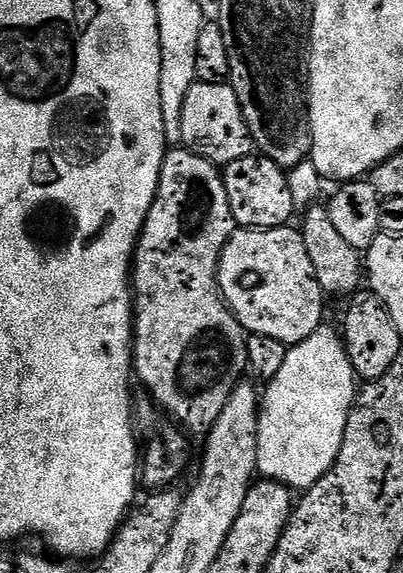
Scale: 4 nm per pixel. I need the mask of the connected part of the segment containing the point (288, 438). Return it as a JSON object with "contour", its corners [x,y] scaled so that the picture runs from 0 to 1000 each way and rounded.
{"contour":[[[811,572],[782,576],[777,583],[759,586],[759,593],[749,593],[737,604],[712,606],[712,614],[715,620],[710,621],[710,628],[700,628],[700,642],[690,647],[690,656],[680,656],[680,663],[663,667],[650,681],[645,738],[640,740],[640,754],[635,756],[635,817],[658,836],[697,841],[697,845],[722,852],[727,857],[752,859],[767,855],[789,838],[799,838],[799,831],[809,831],[809,824],[829,810],[829,803],[839,796],[849,768],[854,766],[859,733],[868,726],[868,719],[883,700],[888,661],[873,649],[873,637],[864,627],[864,618],[854,613],[846,585],[836,578],[831,583],[829,578],[811,576]]]}

